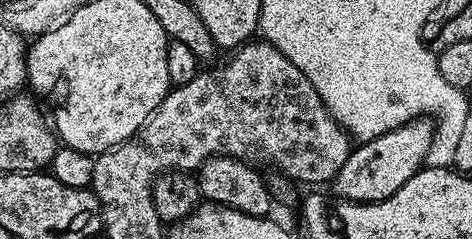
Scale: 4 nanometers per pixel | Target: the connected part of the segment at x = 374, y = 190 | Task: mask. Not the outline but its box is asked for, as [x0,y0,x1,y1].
[332,116,435,202]

